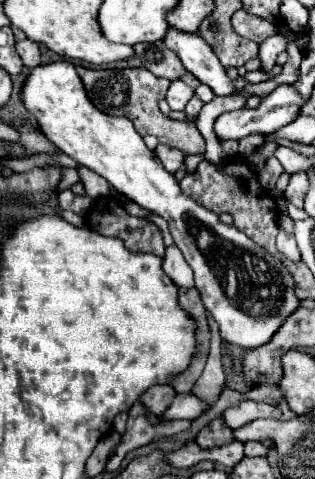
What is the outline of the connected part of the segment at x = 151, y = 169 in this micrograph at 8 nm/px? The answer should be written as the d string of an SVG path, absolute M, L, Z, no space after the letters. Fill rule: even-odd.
M56 60L28 70L30 72L20 90L20 100L30 116L38 122L42 134L60 152L106 178L132 202L168 220L176 246L182 250L188 266L194 270L196 290L200 292L206 310L216 320L224 342L240 348L258 348L266 344L286 316L298 308L294 282L280 258L276 268L276 256L256 246L238 228L222 224L214 212L188 198L180 190L174 176L164 170L158 156L146 148L142 136L128 118L110 116L96 110L96 106L86 98L84 84L72 62ZM232 274L238 280L236 298L230 298L226 292L228 278ZM236 300L244 302L244 310L236 304Z

